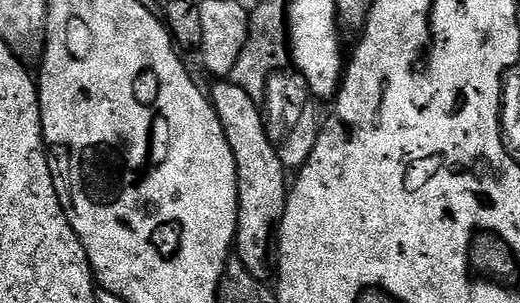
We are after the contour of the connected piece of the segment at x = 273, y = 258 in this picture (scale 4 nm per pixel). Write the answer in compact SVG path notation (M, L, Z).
M218 80L215 86L208 90L210 103L214 111L218 113L220 124L226 133L228 144L234 153L234 159L238 165L238 237L236 239L237 261L252 272L260 281L269 283L275 277L280 266L278 252L278 228L282 225L282 217L286 211L286 199L288 197L288 171L286 165L280 160L275 139L270 137L267 119L258 111L259 103L244 88L240 88L235 82Z

